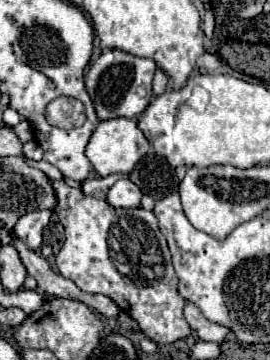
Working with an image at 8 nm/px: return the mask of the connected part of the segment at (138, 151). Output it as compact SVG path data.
M117 117L117 119L107 119L101 121L97 125L97 129L93 131L93 137L87 145L87 159L93 165L93 171L101 177L107 177L111 173L123 173L129 175L133 171L133 167L137 165L137 161L141 157L145 157L145 153L149 151L149 141L147 137L141 133L141 129L137 127L135 119L125 119L125 117Z

